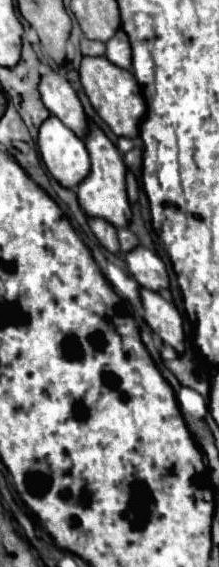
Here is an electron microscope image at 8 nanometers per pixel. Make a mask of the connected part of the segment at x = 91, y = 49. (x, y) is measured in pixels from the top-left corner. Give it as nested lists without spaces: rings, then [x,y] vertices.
[[[86,37],[82,39],[80,49],[82,49],[82,55],[94,55],[94,57],[106,53],[106,45],[102,41],[92,41],[92,39],[86,39]]]

